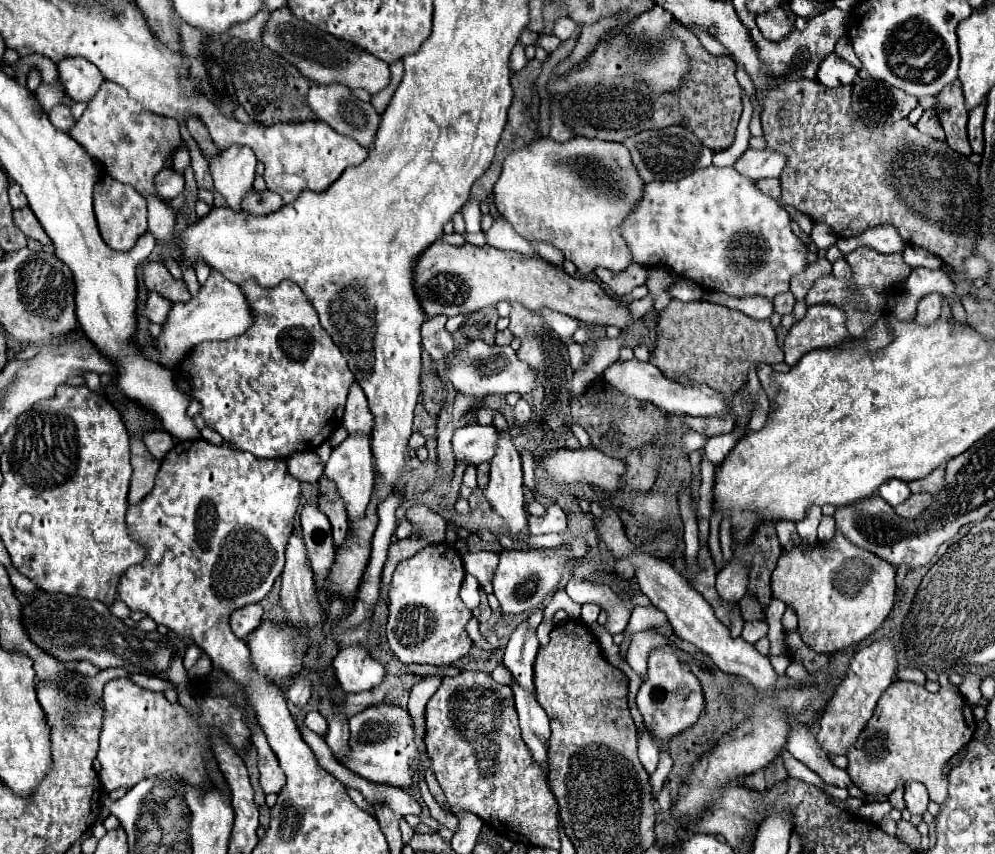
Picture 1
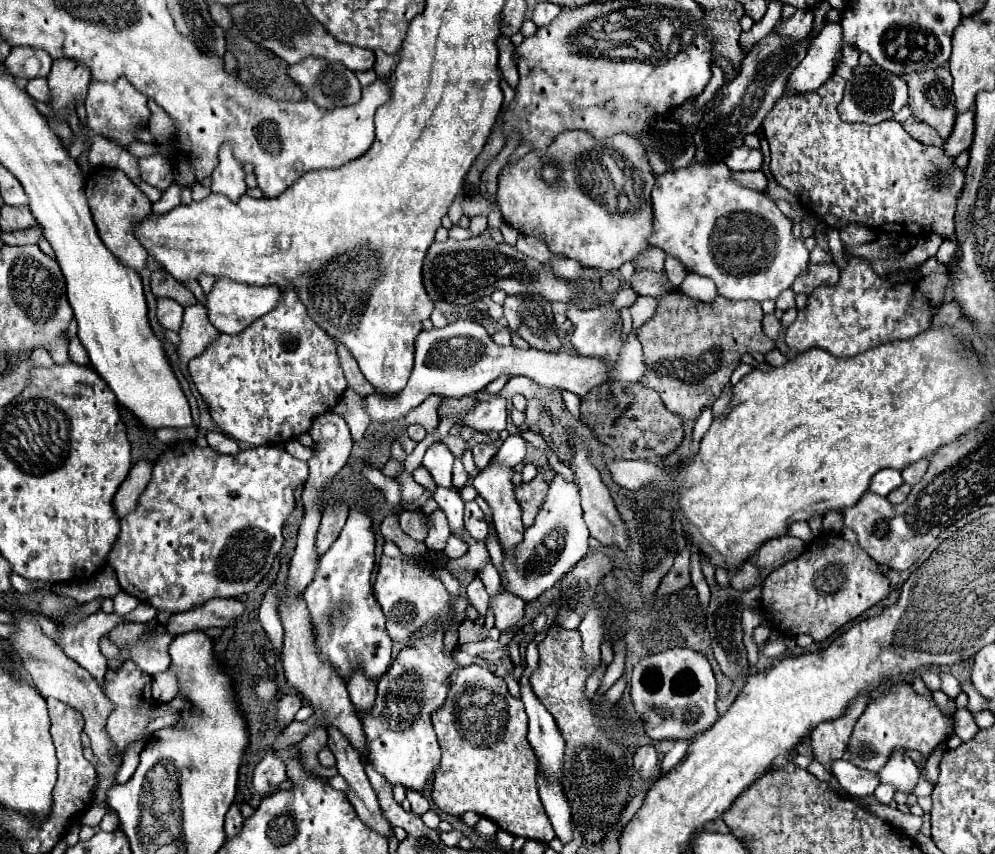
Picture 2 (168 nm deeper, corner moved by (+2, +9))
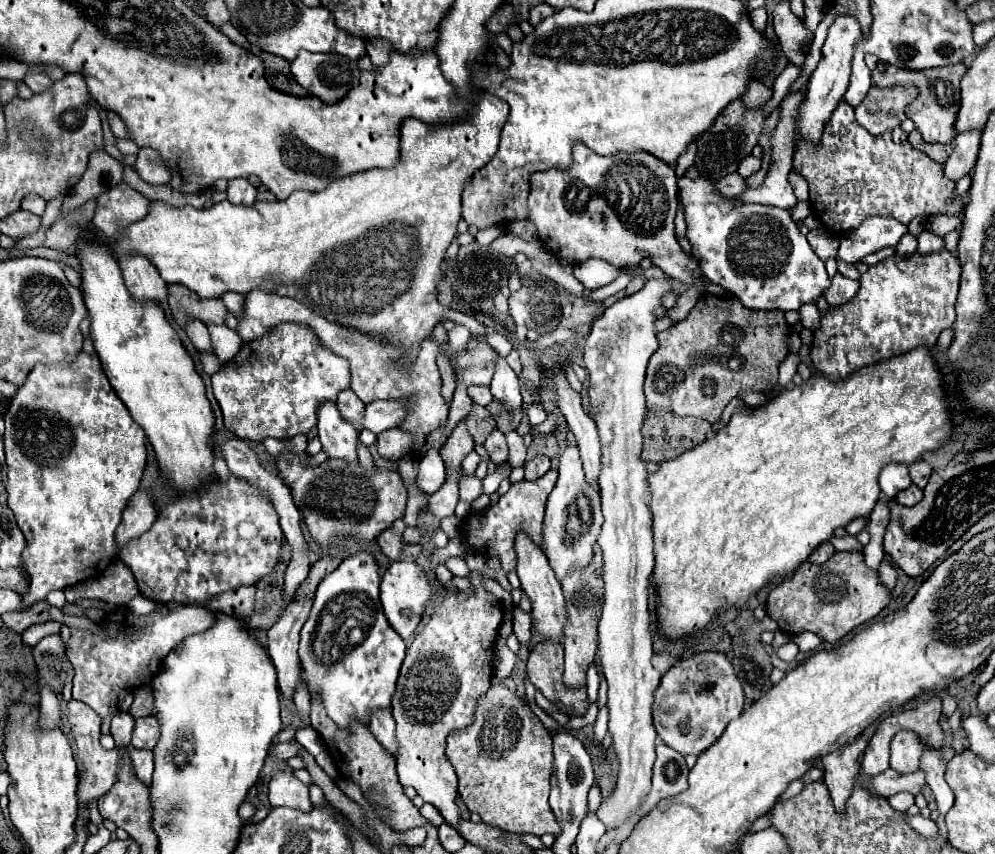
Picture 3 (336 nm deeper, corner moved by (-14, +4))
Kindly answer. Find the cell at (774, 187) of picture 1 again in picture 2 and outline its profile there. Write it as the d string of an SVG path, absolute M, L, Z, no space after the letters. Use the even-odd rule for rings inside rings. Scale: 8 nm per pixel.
M758 170L758 172L732 172L732 174L734 174L734 180L738 180L742 186L748 186L748 188L754 188L760 192L764 192L768 186L768 178L762 170Z

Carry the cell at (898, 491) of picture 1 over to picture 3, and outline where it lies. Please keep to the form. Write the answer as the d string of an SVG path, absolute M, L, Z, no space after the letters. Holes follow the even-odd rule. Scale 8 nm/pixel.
M886 465L886 469L882 469L880 489L888 499L894 499L896 493L908 489L908 485L912 485L910 475L908 475L908 467L904 467L904 465Z

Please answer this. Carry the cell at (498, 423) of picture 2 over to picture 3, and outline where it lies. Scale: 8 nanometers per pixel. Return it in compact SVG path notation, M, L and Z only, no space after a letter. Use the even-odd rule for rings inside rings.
M498 357L496 361L496 373L494 373L490 389L492 389L494 399L500 401L508 413L514 415L522 407L520 381L504 357Z

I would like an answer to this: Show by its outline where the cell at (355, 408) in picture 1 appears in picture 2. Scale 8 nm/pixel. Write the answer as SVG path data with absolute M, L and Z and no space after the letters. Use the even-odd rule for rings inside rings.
M348 390L342 394L342 398L344 398L346 406L348 406L346 422L350 426L350 434L358 442L358 440L362 440L364 430L370 424L370 420L364 416L364 398L360 398L360 396L356 396L354 392L348 392Z

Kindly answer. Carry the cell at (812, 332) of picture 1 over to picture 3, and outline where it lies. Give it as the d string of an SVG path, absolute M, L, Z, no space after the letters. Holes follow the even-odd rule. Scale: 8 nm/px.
M950 251L902 257L893 255L868 267L860 277L858 295L822 313L820 327L814 329L810 359L814 367L832 379L842 379L860 367L868 367L892 355L902 355L916 345L932 347L940 331L956 321L954 305L958 295L960 263Z

